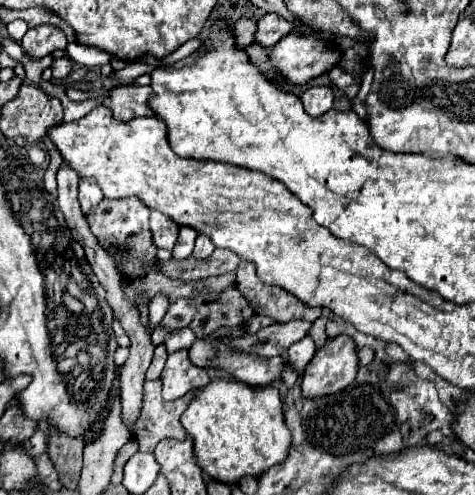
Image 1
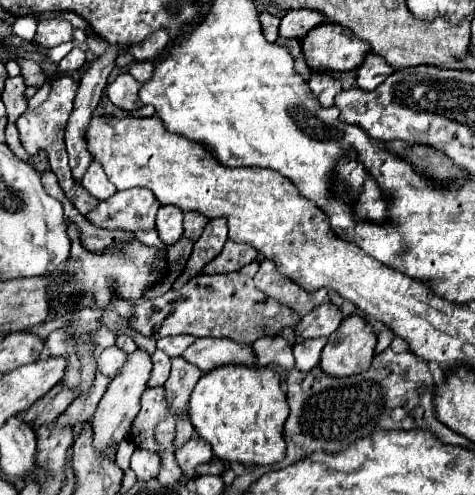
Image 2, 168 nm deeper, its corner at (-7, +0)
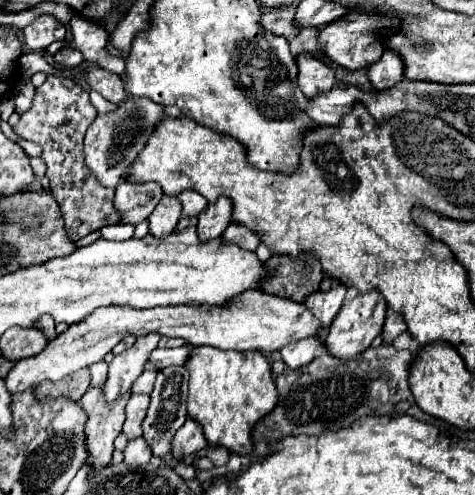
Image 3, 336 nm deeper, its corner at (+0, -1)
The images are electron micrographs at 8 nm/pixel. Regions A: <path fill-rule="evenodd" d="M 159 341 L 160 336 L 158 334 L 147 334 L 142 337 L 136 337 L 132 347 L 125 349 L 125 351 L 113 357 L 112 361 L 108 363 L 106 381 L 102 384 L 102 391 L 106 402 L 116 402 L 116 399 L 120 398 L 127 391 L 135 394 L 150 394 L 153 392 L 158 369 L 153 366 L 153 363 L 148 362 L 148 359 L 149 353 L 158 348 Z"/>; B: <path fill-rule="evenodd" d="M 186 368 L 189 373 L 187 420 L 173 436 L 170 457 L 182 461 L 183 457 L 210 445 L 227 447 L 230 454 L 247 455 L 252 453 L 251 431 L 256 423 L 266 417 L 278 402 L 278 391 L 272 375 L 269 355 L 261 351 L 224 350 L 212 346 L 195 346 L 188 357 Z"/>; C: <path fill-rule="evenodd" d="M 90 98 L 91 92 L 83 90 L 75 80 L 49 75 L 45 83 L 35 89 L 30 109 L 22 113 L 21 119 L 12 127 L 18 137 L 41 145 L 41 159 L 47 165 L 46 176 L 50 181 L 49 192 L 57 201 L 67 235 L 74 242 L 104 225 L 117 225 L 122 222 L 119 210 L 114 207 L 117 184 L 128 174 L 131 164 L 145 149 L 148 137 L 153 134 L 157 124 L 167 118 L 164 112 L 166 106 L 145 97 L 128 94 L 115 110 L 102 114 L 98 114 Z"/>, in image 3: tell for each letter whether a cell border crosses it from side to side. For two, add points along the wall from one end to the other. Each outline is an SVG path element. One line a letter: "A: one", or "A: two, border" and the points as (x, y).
A: two, border (147, 361), (143, 366), (143, 370), (130, 386), (130, 390)
B: two, border (187, 416), (190, 416), (201, 425), (201, 430), (209, 445)
C: two, border (97, 113), (86, 128), (83, 137), (84, 163), (103, 186), (115, 188)

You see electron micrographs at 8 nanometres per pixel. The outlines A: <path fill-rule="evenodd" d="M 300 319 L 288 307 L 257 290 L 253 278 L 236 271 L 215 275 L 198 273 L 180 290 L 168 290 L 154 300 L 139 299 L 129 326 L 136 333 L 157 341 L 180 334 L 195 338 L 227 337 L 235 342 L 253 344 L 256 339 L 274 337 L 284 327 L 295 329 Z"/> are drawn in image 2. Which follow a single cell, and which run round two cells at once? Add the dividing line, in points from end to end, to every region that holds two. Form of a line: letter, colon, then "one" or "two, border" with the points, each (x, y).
A: one

